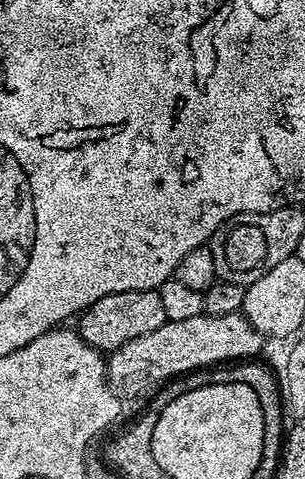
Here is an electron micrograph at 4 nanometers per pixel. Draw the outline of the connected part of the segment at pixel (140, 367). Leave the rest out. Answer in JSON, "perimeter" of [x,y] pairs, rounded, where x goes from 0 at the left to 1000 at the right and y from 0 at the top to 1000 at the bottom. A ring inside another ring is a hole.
{"perimeter":[[[787,651],[741,660],[666,653],[623,668],[544,670],[531,685],[505,685],[505,693],[479,693],[479,701],[452,701],[351,741],[354,804],[397,825],[498,818],[620,775],[823,749],[823,739],[849,735],[852,714],[856,697]]]}

